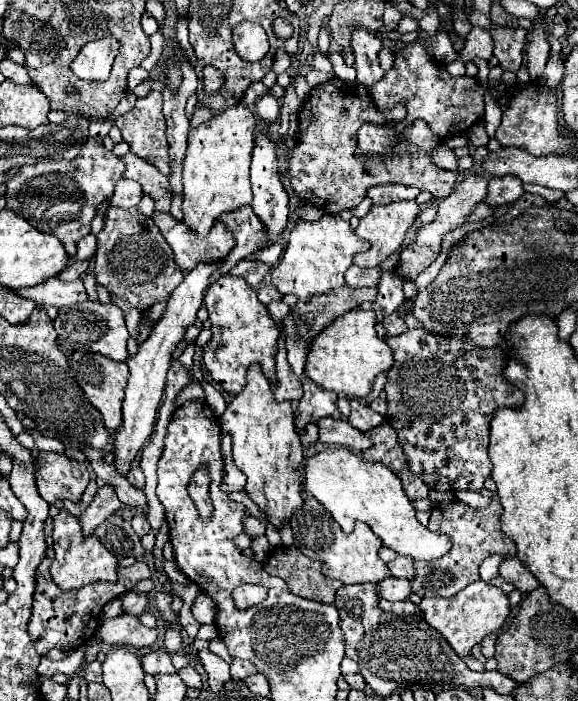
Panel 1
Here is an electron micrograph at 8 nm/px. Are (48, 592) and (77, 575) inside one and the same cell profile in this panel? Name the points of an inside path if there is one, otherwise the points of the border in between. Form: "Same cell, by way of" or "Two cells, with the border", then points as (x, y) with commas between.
Two cells, with the border (52, 559), (50, 567), (51, 578), (61, 590), (78, 590), (97, 582), (115, 583), (116, 579), (118, 579), (119, 569)

